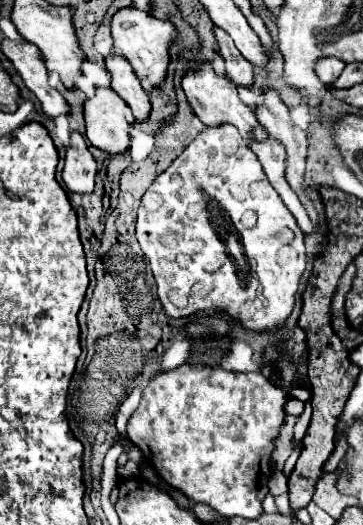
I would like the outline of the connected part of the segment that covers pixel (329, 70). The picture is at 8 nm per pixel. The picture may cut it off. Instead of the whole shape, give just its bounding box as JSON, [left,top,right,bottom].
[314,57,346,83]

